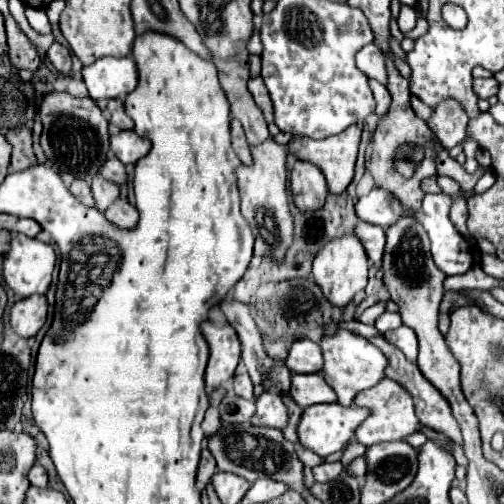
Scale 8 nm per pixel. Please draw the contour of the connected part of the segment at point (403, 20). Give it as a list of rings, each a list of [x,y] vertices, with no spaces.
[[[401,5],[401,13],[399,13],[399,19],[397,19],[401,33],[409,33],[409,31],[415,27],[415,21],[417,21],[415,9]]]

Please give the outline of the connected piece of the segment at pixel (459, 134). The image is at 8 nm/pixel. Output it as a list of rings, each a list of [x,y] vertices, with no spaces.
[[[445,101],[439,107],[435,107],[433,117],[427,121],[429,127],[437,133],[439,141],[445,149],[455,147],[461,143],[467,135],[467,115],[455,101]]]

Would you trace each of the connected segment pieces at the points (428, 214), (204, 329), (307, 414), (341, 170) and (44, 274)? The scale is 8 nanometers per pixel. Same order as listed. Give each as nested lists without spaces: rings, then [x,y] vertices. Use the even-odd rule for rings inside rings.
[[[425,195],[421,209],[417,211],[417,219],[423,223],[423,227],[429,233],[431,239],[431,255],[435,257],[435,265],[447,273],[447,275],[461,275],[467,273],[473,265],[473,251],[471,245],[467,243],[465,237],[461,237],[461,233],[455,229],[455,225],[449,219],[449,209],[451,209],[453,199],[449,195]]]
[[[213,321],[201,323],[201,333],[209,345],[209,363],[205,371],[205,383],[209,387],[219,387],[233,377],[235,367],[241,357],[241,343],[231,325],[215,325]]]
[[[327,403],[327,405],[311,405],[303,411],[301,421],[297,425],[297,437],[299,443],[305,449],[311,449],[313,453],[317,453],[319,457],[327,457],[335,451],[339,451],[349,439],[353,439],[355,429],[365,421],[365,417],[369,415],[367,409],[363,407],[343,407],[339,403]]]
[[[351,125],[343,133],[333,135],[333,137],[325,137],[325,139],[293,137],[289,141],[289,153],[295,155],[297,159],[303,159],[303,161],[309,161],[309,163],[317,165],[323,171],[325,179],[327,179],[329,191],[333,195],[341,195],[341,193],[345,193],[345,189],[349,187],[349,183],[353,179],[353,167],[355,167],[355,159],[357,159],[359,139],[361,139],[361,129],[357,125]]]
[[[19,233],[11,239],[11,249],[5,253],[5,283],[21,297],[45,295],[51,285],[55,259],[51,245]]]

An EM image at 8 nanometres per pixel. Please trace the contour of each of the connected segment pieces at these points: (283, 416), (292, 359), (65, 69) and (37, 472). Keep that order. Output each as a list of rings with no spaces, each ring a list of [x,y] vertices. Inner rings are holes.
[[[265,391],[257,399],[257,411],[255,411],[251,423],[257,427],[265,425],[265,427],[283,429],[287,425],[287,409],[285,409],[281,397],[277,393]]]
[[[297,339],[289,349],[285,367],[291,373],[319,373],[323,367],[323,355],[319,345],[311,339]]]
[[[55,41],[55,43],[49,47],[47,55],[49,55],[53,67],[55,67],[59,73],[67,75],[67,73],[71,71],[71,53],[69,53],[69,49],[65,49],[63,45],[59,45],[59,43]]]
[[[35,463],[29,471],[29,481],[35,487],[47,487],[47,471],[39,463]]]

